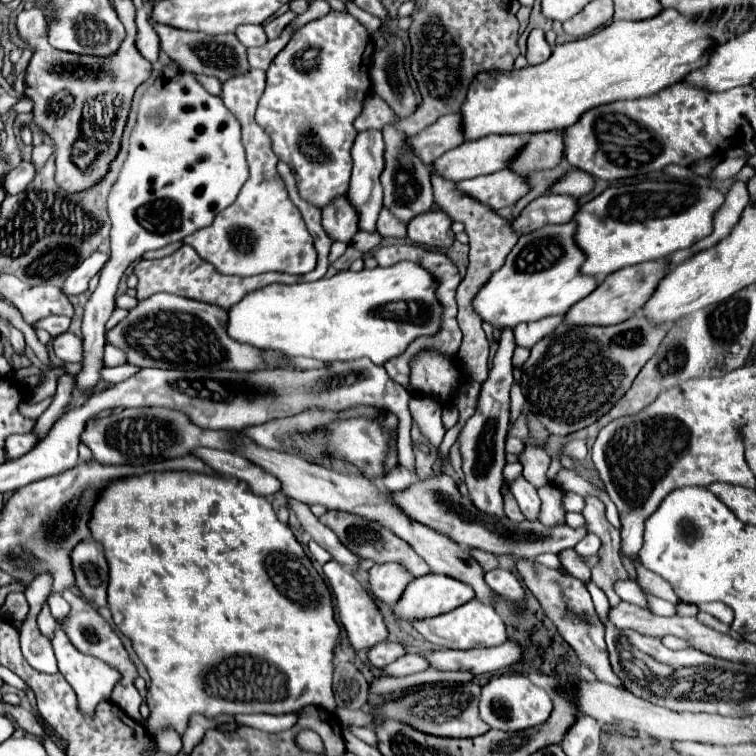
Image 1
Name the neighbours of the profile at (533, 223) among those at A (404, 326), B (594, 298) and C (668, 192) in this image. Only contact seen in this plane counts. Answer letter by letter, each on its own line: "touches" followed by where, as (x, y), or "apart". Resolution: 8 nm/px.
A: apart
B: apart
C: touches (575, 212)

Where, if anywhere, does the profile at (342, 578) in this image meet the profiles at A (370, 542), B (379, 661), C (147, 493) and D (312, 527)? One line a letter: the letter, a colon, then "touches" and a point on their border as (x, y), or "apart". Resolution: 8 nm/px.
A: apart
B: touches (376, 644)
C: touches (331, 595)
D: touches (344, 566)

